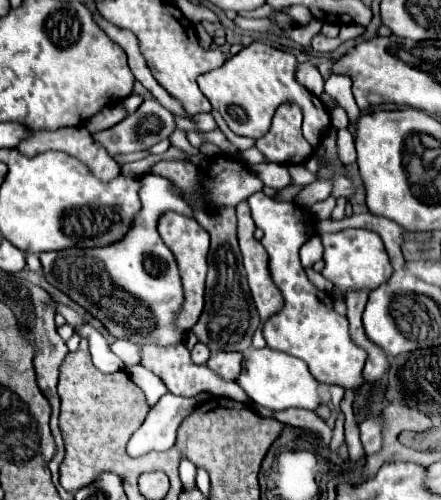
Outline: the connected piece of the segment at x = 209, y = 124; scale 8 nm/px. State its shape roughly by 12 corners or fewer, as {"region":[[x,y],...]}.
{"region":[[196,114],[192,120],[202,132],[218,128],[212,114]]}

